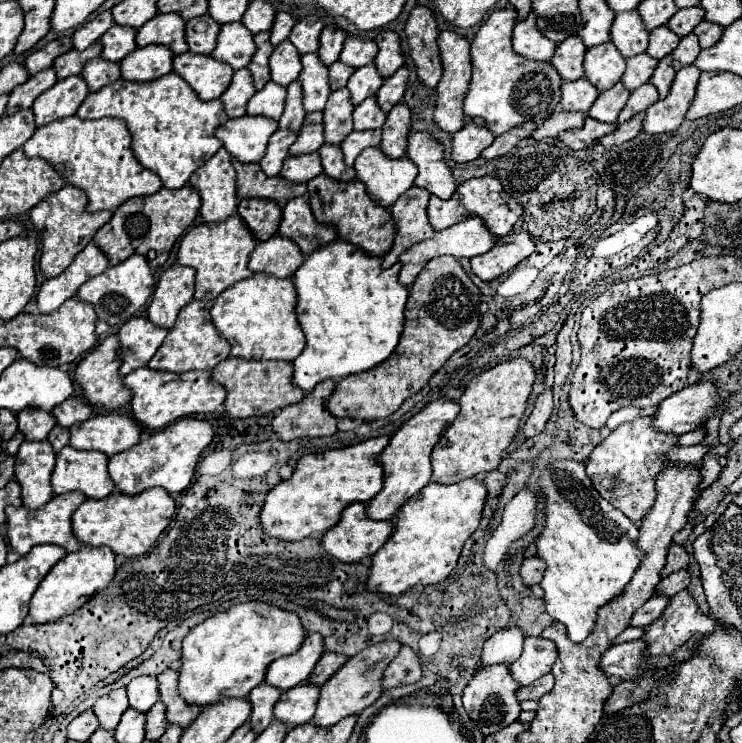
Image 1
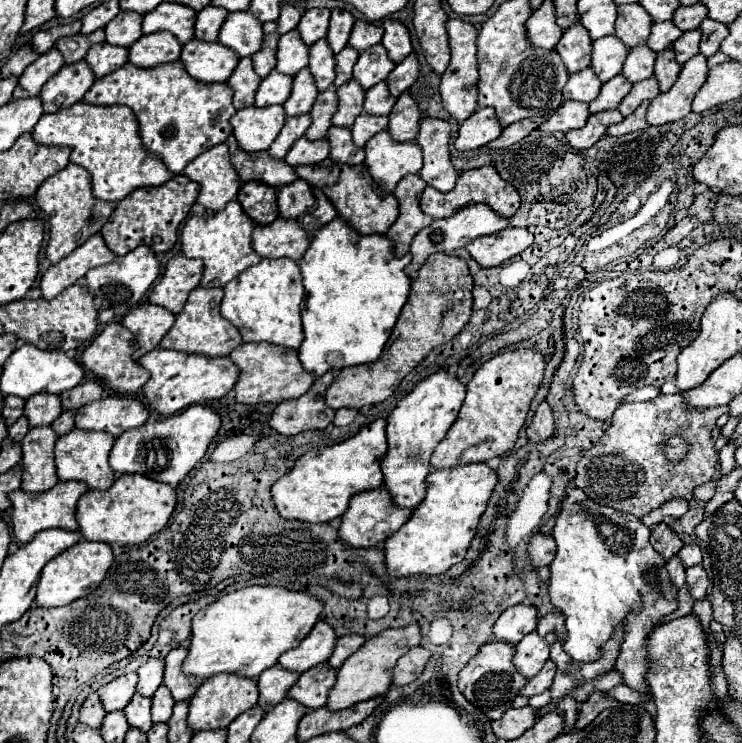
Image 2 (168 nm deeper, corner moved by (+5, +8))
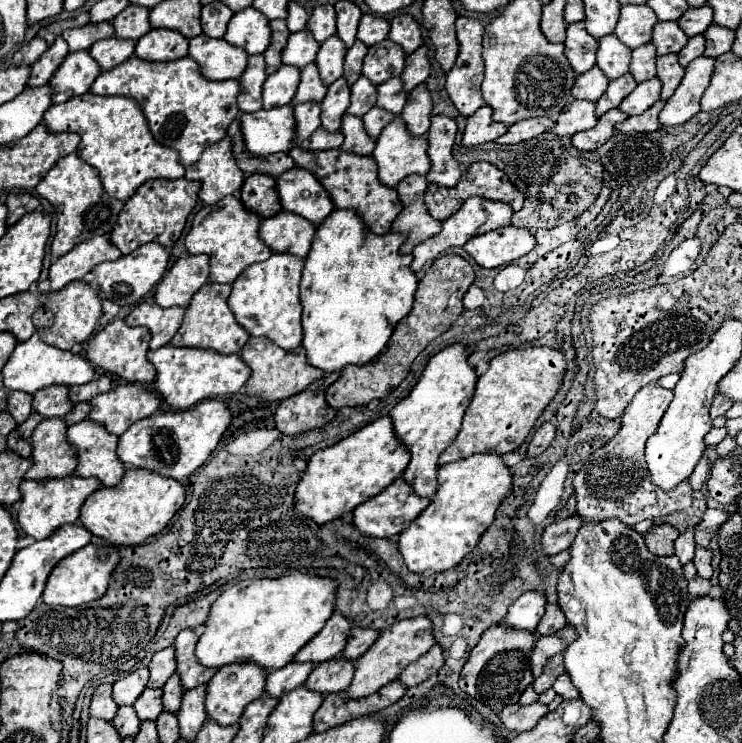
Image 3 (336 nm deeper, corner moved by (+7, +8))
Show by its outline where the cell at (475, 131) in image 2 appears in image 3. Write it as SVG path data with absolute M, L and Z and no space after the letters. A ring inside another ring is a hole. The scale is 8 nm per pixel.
M482 106L480 110L476 110L466 120L462 144L470 148L470 146L484 144L484 142L492 142L498 136L502 136L502 132L506 132L506 124L494 122L492 120L492 108L490 106Z

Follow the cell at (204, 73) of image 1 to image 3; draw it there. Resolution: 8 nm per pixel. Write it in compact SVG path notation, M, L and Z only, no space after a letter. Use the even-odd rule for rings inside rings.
M206 34L190 38L188 56L198 62L200 74L206 80L240 78L246 68L248 54L242 48L230 46L226 40L214 40Z

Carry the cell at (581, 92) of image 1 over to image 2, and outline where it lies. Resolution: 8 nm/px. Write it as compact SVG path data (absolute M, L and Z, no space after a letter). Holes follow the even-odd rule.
M584 68L576 74L572 74L564 86L564 100L580 100L580 102L592 102L600 94L600 78L594 74L592 68Z

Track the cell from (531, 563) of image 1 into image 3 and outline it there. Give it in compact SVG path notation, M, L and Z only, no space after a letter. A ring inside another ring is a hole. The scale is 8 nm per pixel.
M570 516L562 522L552 522L550 526L546 526L542 540L540 540L544 554L554 556L554 554L566 550L570 546L570 540L574 540L580 524L582 524L582 520L578 516Z

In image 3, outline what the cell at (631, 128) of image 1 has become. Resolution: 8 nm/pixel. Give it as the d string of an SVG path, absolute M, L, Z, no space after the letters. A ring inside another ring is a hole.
M660 100L654 106L650 106L646 112L642 112L638 116L628 116L628 120L616 124L616 130L618 132L634 132L634 130L636 132L654 132L654 130L658 130L660 128L658 114L660 114L662 106L664 106L664 102Z

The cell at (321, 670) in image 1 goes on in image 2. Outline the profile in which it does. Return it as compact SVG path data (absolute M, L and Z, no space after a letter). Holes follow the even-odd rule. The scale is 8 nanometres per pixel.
M348 634L348 636L338 638L336 648L334 648L334 654L330 656L328 664L338 670L346 662L346 658L350 658L364 642L366 642L366 636L352 636L352 634Z

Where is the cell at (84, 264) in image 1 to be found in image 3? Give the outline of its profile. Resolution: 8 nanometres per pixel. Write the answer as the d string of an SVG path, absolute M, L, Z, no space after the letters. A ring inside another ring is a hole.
M94 236L94 240L86 240L82 244L76 244L72 252L58 258L50 266L50 290L62 290L66 284L74 280L82 280L84 274L88 274L96 264L106 260L116 260L122 254L118 248L114 248L108 240L108 236Z

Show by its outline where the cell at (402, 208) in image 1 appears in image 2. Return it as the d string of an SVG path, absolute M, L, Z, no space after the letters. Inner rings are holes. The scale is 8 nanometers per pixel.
M408 174L398 182L394 190L400 204L400 216L386 232L386 236L396 242L396 256L408 254L412 238L422 228L432 224L432 218L420 210L420 194L426 186L428 184L424 184L424 180L418 174Z

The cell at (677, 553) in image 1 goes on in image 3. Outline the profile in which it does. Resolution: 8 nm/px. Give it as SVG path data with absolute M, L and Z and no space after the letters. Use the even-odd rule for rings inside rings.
M660 524L660 526L652 526L644 534L644 538L646 538L646 546L650 548L650 552L658 556L672 556L674 540L678 538L678 530L670 524Z

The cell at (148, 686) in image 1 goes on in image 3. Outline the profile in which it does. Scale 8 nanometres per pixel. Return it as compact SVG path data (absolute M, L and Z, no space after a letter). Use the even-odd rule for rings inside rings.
M166 648L160 650L152 656L150 660L150 678L148 678L148 688L162 688L162 684L166 684L166 680L176 672L176 656L174 656L174 648Z

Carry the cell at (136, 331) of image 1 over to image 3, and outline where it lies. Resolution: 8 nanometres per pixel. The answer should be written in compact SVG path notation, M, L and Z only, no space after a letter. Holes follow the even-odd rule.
M142 302L126 316L126 324L148 328L152 334L150 350L156 350L172 340L172 336L182 324L182 316L184 308L160 308L158 304Z

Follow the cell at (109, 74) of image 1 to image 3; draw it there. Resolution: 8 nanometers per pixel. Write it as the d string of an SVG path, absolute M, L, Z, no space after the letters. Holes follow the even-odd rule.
M112 36L112 38L94 42L88 52L100 64L102 70L110 70L110 68L126 62L134 54L134 46L136 46L134 40L126 42L126 40L118 40Z

